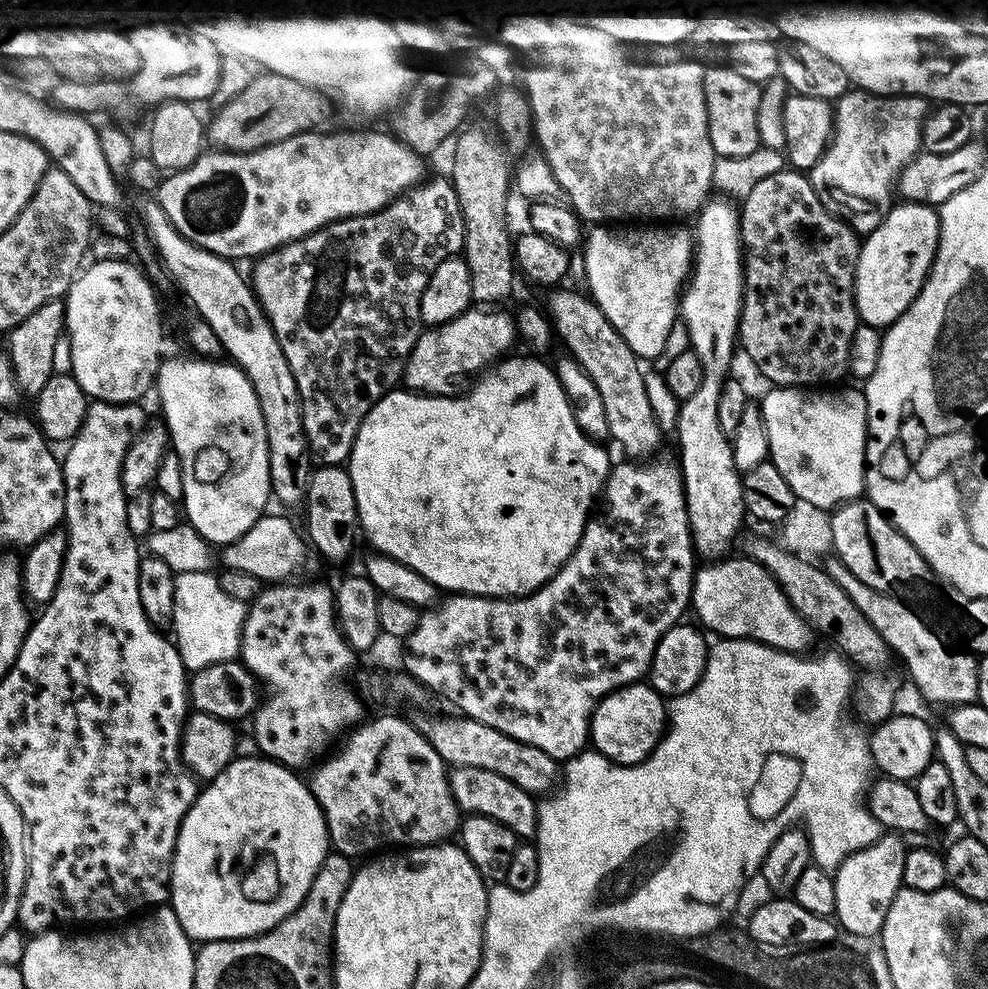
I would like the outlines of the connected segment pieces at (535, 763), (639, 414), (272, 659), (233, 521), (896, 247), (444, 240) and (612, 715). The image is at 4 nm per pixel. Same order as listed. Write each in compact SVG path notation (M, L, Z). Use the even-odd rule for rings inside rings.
M451 715L420 716L414 720L417 730L430 742L430 746L434 746L434 750L438 750L445 764L452 768L478 766L478 770L494 770L494 774L510 778L514 786L522 786L522 790L533 794L551 793L561 783L561 761L550 758L546 750L518 742L518 738L510 738L510 734L502 734L502 730L494 730L494 726L486 726L466 715Z
M564 287L549 291L552 293L548 296L548 308L546 307L555 339L564 343L563 351L576 360L582 370L586 370L590 382L598 386L598 395L606 409L609 437L620 443L621 450L628 455L625 457L636 462L655 457L659 453L656 451L660 448L662 433L646 394L646 383L643 381L645 369L640 368L641 357L630 350L622 334L614 330L595 300L583 291L571 292Z
M300 582L273 583L247 605L239 655L244 667L256 675L266 693L250 717L250 732L255 738L257 751L267 759L275 759L291 768L299 768L308 757L326 749L337 735L338 738L357 727L366 716L365 701L353 685L353 689L348 685L348 671L357 653L340 632L333 589L324 584L296 583Z
M187 355L165 359L161 363L154 381L154 392L160 395L160 408L164 411L162 420L168 425L171 451L182 462L183 515L209 544L223 546L246 534L258 517L265 515L267 508L264 507L268 500L270 504L272 483L266 426L262 422L262 410L258 406L254 386L240 367L220 358Z
M893 203L886 218L872 232L863 237L860 257L856 263L856 314L863 323L884 330L901 316L922 290L928 272L938 250L940 237L940 214L930 204Z
M425 179L414 188L397 198L391 200L382 210L371 212L365 216L351 216L345 220L333 220L323 228L314 230L309 236L300 240L292 240L283 248L275 252L265 252L255 261L250 272L250 283L260 307L272 323L278 342L282 346L282 354L286 354L286 362L290 362L290 370L294 374L294 382L298 386L300 405L302 406L302 426L306 430L308 446L313 457L317 456L320 464L343 465L352 452L352 443L360 429L360 423L366 414L383 398L387 392L393 391L401 383L404 374L404 359L412 352L416 344L416 337L422 331L420 319L420 299L434 274L434 270L444 260L452 256L460 256L464 250L464 219L462 210L458 206L458 194L452 188L451 179L444 180Z
M647 682L628 684L601 698L600 705L592 715L590 744L595 751L602 753L607 760L611 760L614 764L641 764L660 745L667 723L668 710L665 697L660 696Z

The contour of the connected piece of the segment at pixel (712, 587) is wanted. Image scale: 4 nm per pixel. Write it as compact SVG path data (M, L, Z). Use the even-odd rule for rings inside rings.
M728 559L697 567L692 577L691 615L696 615L695 619L709 633L717 632L715 635L720 638L757 640L783 652L807 653L814 639L813 630L790 606L775 578L757 560Z

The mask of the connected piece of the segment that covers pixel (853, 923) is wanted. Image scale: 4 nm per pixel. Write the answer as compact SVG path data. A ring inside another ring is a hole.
M884 834L840 863L834 873L834 920L843 931L845 928L852 936L879 937L890 902L894 902L904 883L902 866L906 866L907 853L905 841L899 835Z

